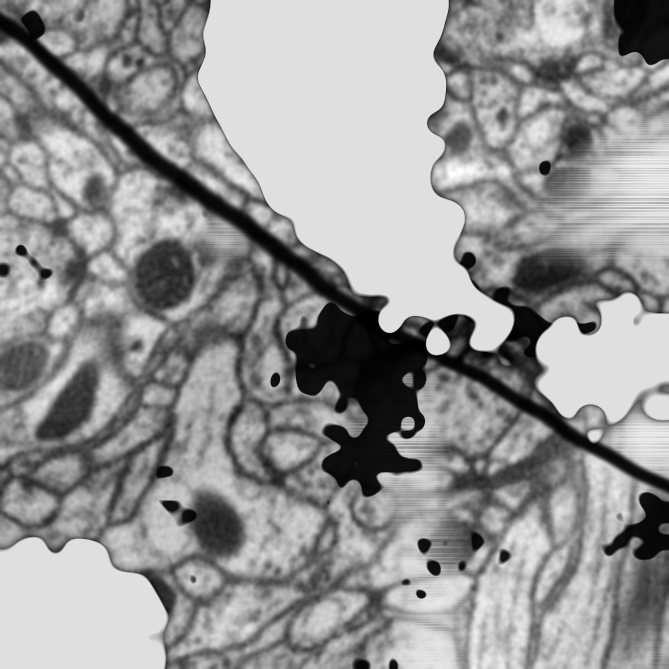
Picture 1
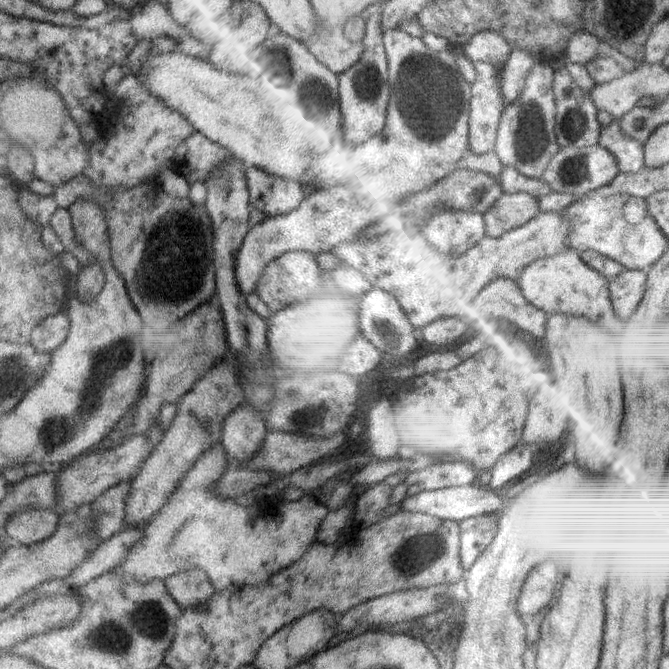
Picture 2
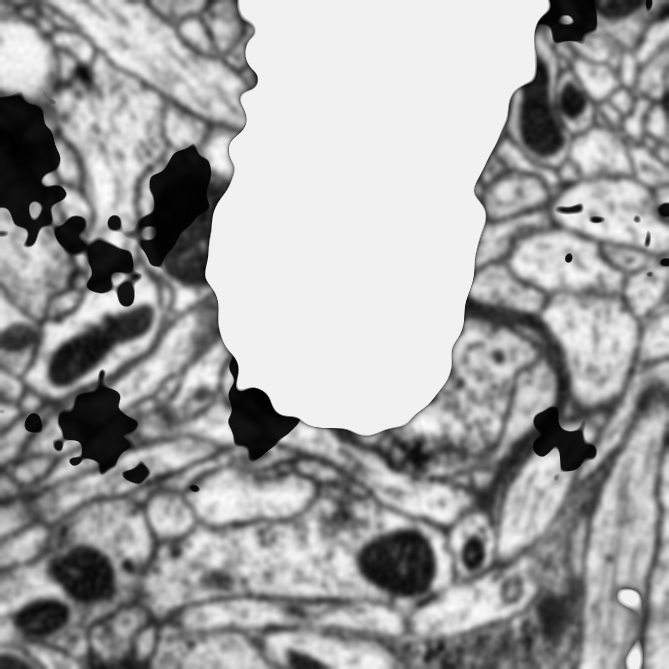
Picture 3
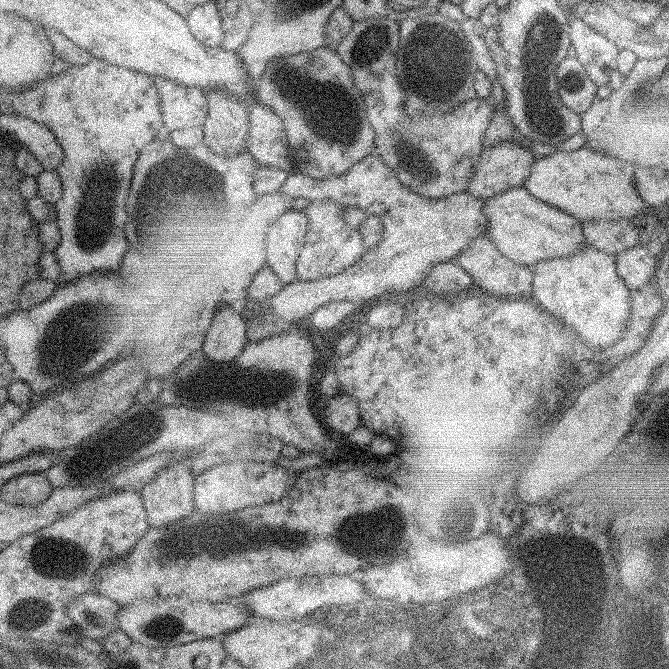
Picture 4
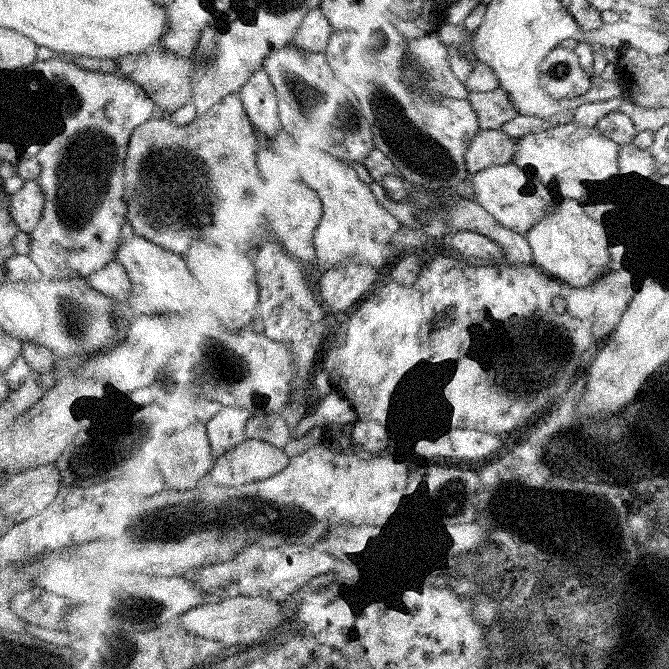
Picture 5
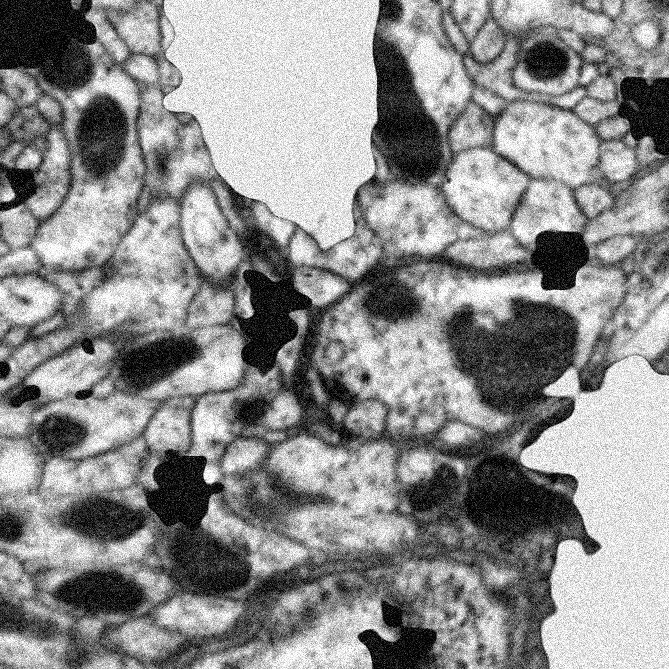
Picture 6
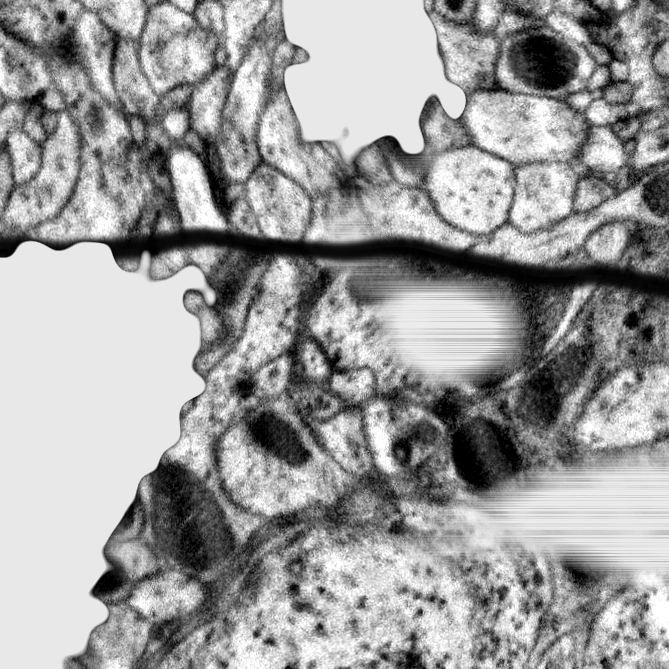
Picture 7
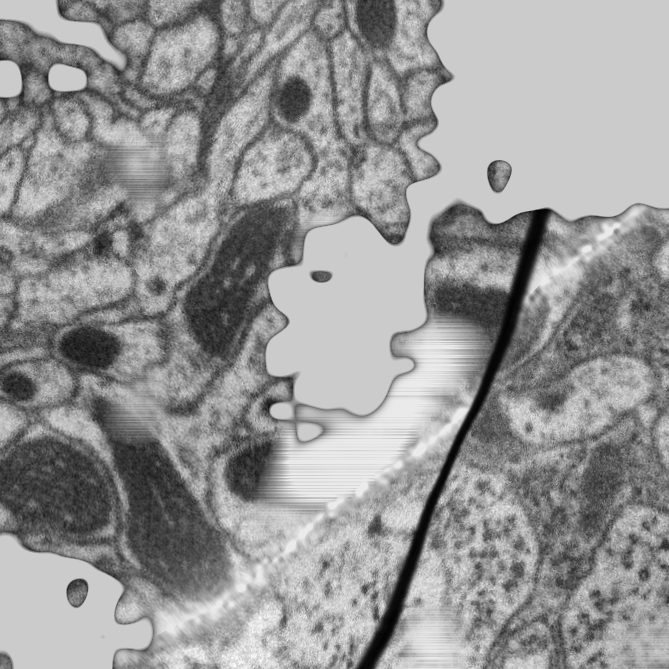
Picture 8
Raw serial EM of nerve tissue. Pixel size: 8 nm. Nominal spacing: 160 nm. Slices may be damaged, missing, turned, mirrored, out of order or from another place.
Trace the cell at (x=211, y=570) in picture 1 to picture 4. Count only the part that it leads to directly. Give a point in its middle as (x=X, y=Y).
(x=171, y=497)

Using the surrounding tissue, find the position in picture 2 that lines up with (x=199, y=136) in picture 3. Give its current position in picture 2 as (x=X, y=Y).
(x=204, y=141)

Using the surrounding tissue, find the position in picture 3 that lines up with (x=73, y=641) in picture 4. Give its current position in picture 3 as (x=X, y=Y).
(x=74, y=632)

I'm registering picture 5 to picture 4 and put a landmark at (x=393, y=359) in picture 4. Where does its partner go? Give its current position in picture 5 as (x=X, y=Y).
(x=399, y=351)

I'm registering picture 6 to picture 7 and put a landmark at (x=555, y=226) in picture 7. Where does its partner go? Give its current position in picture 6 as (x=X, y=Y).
(x=551, y=220)

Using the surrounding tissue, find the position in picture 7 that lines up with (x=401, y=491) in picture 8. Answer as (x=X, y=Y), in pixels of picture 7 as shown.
(x=379, y=488)

